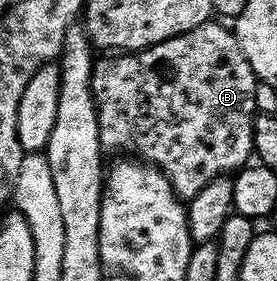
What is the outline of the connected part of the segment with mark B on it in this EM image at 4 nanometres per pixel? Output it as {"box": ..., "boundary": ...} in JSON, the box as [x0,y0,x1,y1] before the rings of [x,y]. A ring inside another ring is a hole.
{"box":[89,21,259,201],"boundary":[[[210,21],[208,23],[204,23],[203,25],[199,25],[195,29],[191,29],[187,33],[171,37],[167,41],[159,41],[155,45],[151,45],[150,47],[144,47],[142,51],[130,51],[128,53],[121,53],[113,58],[101,57],[98,58],[93,64],[93,80],[91,80],[91,82],[89,83],[89,87],[93,90],[93,103],[97,106],[97,124],[99,125],[99,137],[101,138],[102,148],[104,148],[106,152],[121,151],[117,153],[124,153],[126,156],[136,157],[146,163],[153,164],[154,167],[159,168],[159,170],[161,170],[161,172],[163,172],[165,176],[169,178],[169,183],[171,184],[171,186],[173,186],[173,192],[175,192],[175,194],[177,194],[177,198],[182,201],[188,201],[190,199],[193,199],[199,193],[199,189],[203,189],[203,185],[207,185],[208,183],[210,183],[210,181],[212,181],[212,179],[220,179],[222,177],[228,176],[230,173],[236,172],[238,169],[246,166],[246,164],[250,162],[251,156],[254,154],[253,121],[255,116],[258,114],[257,106],[255,105],[255,89],[257,88],[259,80],[257,74],[251,69],[251,65],[247,61],[247,57],[245,56],[245,54],[243,53],[243,49],[239,45],[236,34],[234,34],[234,32],[230,30],[230,28],[228,31],[228,29],[224,27],[224,25],[226,26],[224,22],[221,23],[216,23],[216,21]]]}

